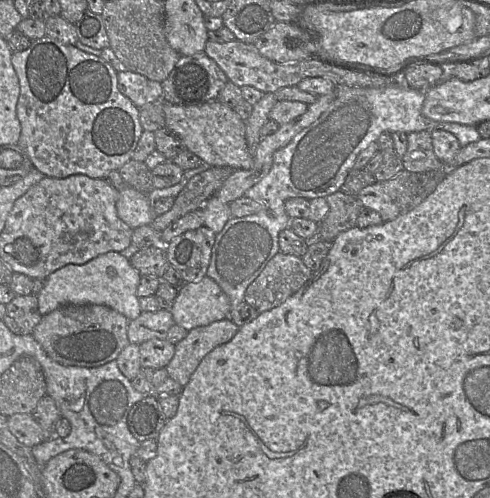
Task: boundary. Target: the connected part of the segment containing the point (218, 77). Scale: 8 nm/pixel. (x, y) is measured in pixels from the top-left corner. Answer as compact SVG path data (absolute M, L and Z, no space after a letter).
M205 52L190 56L180 56L173 70L161 82L162 100L180 106L201 105L216 100L228 79L219 66Z

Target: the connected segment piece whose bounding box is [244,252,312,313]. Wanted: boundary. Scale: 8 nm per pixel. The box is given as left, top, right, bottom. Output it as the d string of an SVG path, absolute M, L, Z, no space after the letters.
M278 252L247 287L244 301L259 313L281 305L311 277L301 257Z

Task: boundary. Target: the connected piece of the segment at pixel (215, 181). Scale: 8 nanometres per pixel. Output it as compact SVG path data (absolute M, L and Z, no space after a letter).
M210 167L208 170L195 175L175 197L171 209L156 216L150 225L157 231L163 231L175 220L201 208L210 197L215 195L224 181L235 170L231 167Z

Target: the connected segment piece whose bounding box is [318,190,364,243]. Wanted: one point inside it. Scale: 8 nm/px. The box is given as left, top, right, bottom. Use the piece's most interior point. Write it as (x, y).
(344, 209)

